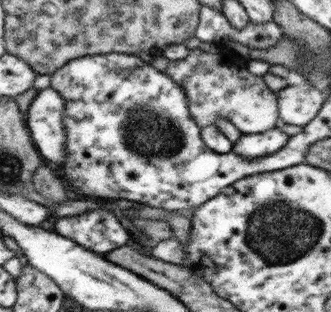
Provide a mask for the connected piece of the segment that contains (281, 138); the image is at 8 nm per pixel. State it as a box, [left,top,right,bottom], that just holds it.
[232,124,291,159]

